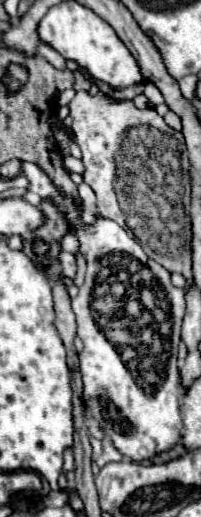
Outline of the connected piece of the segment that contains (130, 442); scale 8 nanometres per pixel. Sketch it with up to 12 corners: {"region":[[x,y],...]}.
{"region":[[41,166],[79,240],[85,416],[137,462],[177,444],[185,290]]}

